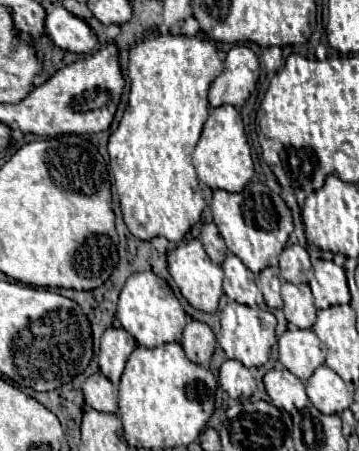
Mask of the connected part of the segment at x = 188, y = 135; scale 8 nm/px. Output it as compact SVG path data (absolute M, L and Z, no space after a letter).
M148 33L138 45L130 49L130 101L118 129L110 135L108 155L124 223L136 239L150 241L154 237L166 237L172 243L180 243L200 221L206 203L202 199L202 189L192 165L192 151L200 139L202 125L208 119L208 89L218 73L222 73L222 69L224 65L216 47L210 41L198 37L152 37L152 33Z

